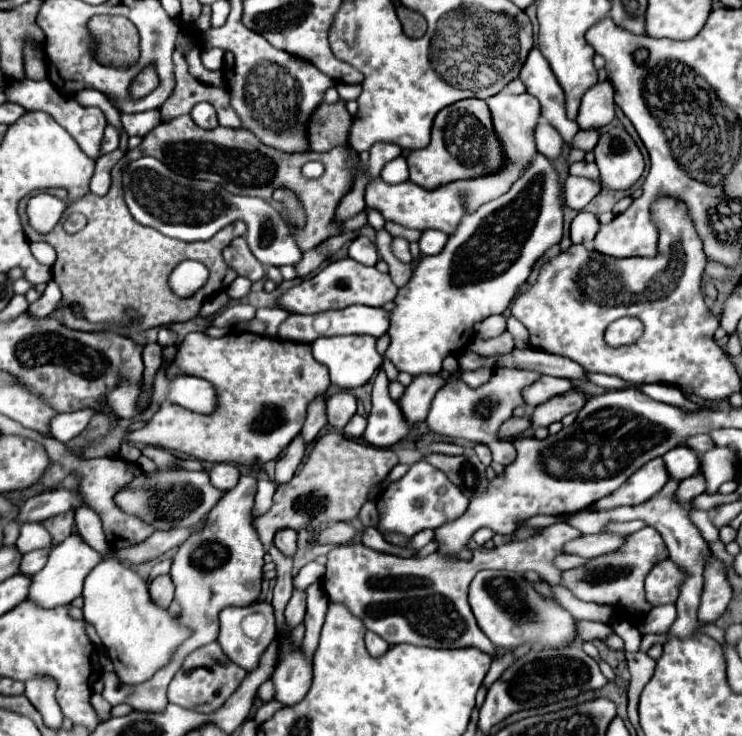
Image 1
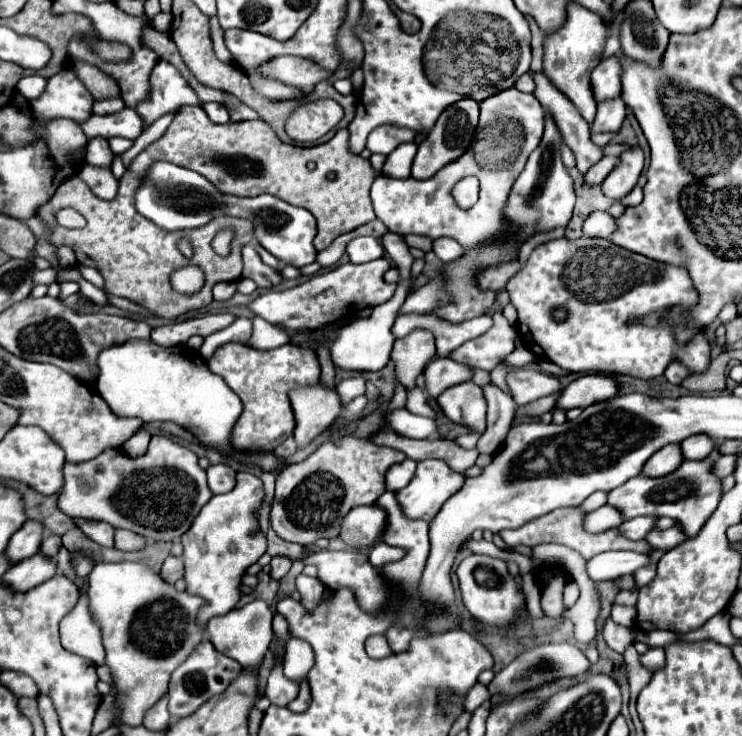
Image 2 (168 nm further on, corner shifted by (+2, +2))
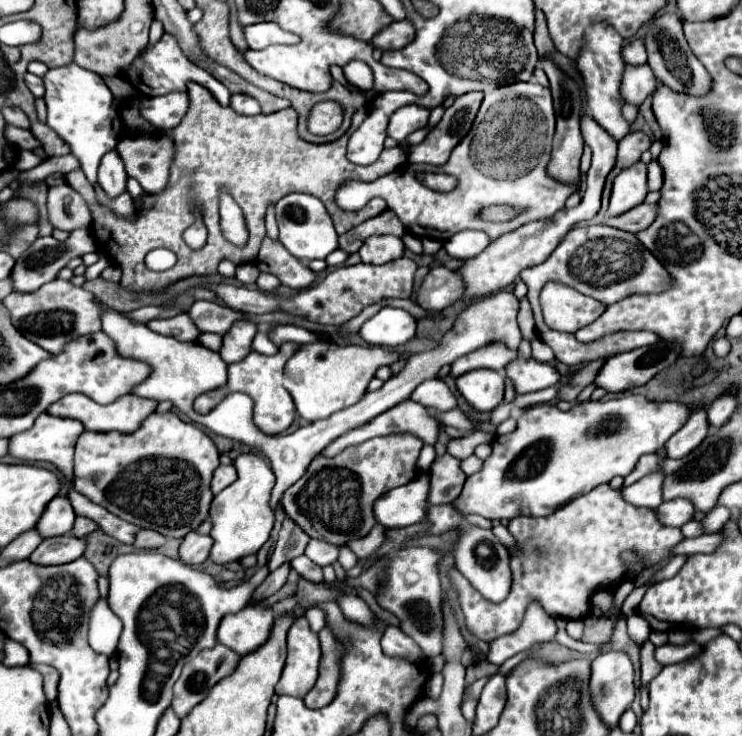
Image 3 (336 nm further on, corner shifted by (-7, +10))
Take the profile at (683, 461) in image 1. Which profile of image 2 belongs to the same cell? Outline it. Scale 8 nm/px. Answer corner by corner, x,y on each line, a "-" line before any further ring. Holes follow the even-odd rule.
688,437
688,441
682,441
682,453
686,459
700,461
712,453
714,445
716,441
712,437

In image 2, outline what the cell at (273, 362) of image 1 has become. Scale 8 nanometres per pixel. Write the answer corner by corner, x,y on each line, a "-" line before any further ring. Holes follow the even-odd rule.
226,343
222,345
214,357
208,361
208,367
212,373
220,375
226,385
238,393
238,397
244,403
244,413
240,415
240,421
236,423
236,429
232,433
232,445
236,449
242,451
274,451
282,441
286,441
292,431
294,431
294,413
290,407
290,399
288,399
288,391
294,387
298,387
300,383
316,383
320,379
320,363
316,359
316,355
310,349
286,343
282,347
276,349
268,349
268,351
258,351
252,349
248,345
242,343

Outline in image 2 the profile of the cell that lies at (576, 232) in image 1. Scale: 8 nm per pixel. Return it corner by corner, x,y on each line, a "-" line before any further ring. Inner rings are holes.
596,211
584,221
584,237
610,237
616,231
616,219
610,213

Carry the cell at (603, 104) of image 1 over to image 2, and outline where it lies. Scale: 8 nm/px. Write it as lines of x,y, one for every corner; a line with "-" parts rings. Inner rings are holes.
612,55
604,59
594,71
592,71
592,89
596,101
606,101
620,95
620,77
622,77
622,65
618,55

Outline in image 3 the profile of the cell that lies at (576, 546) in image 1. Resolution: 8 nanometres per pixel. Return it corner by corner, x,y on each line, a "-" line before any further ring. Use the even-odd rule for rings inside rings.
685,499
665,501
657,507
657,519
661,525
667,525
667,527
681,527
691,519
693,513
695,513
693,505
689,505
689,501

